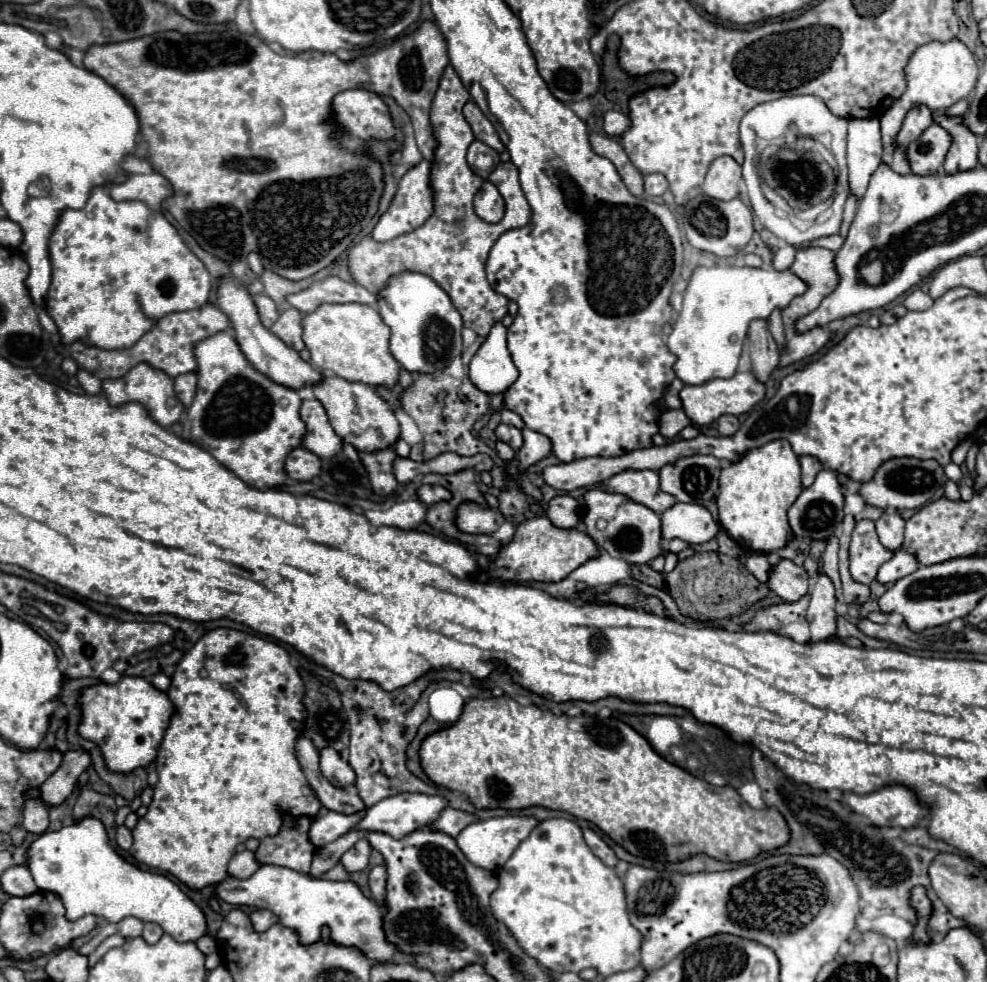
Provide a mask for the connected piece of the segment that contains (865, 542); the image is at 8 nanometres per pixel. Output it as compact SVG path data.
M861 520L855 526L853 540L849 546L849 570L857 582L871 584L877 576L877 570L883 562L887 562L893 552L885 550L877 538L875 524L869 520Z

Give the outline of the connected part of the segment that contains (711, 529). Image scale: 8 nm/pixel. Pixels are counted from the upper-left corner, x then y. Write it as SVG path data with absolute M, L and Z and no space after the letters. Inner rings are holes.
M677 502L661 514L661 538L665 542L681 538L689 544L703 544L709 542L717 532L717 522L709 510L699 504Z

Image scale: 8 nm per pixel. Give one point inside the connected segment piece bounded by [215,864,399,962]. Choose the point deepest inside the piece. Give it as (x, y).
(303, 903)

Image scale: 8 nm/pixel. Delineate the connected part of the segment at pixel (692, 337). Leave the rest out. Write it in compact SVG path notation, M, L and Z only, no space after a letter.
M699 266L695 268L689 286L683 294L683 310L679 312L677 322L673 324L673 332L669 334L667 346L669 350L677 356L677 362L673 364L673 370L677 378L685 384L701 384L713 378L733 378L739 356L741 356L741 346L747 338L749 332L749 322L761 318L769 320L771 312L775 308L785 310L795 296L801 296L807 290L807 284L793 274L791 270L763 270L763 268L737 268L737 266Z

